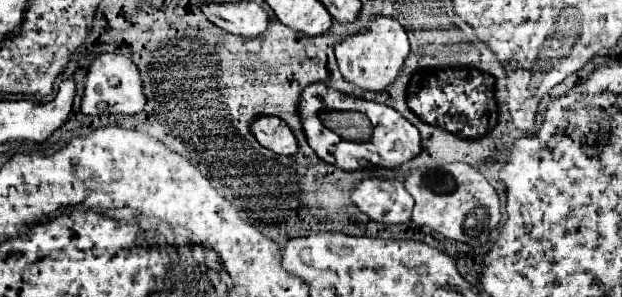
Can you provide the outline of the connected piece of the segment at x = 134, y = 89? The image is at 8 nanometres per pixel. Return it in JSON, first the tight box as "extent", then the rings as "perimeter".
{"extent":[82,54,146,114],"perimeter":[[[102,54],[98,56],[88,68],[88,80],[82,96],[82,112],[84,114],[140,114],[146,106],[144,84],[138,66],[126,58],[116,54]]]}

